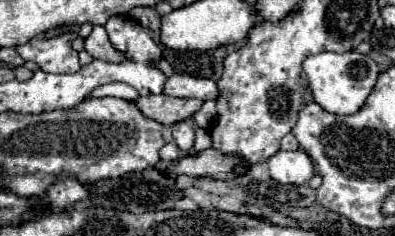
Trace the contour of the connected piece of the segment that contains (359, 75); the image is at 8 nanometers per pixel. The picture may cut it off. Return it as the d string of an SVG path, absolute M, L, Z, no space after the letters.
M319 53L319 55L311 55L305 59L303 69L309 77L309 89L313 93L315 103L319 103L325 111L335 113L335 115L353 115L357 113L365 99L369 97L371 89L377 83L377 75L379 75L379 67L377 63L369 57L369 55L361 55L361 53Z

